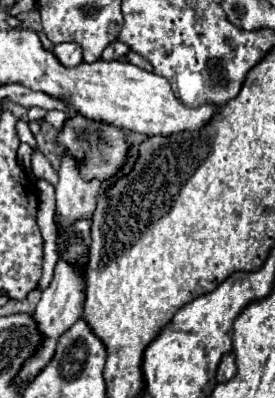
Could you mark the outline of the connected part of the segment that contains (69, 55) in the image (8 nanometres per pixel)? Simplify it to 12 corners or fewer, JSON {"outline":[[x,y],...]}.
{"outline":[[78,44],[54,46],[54,56],[66,68],[82,62]]}

